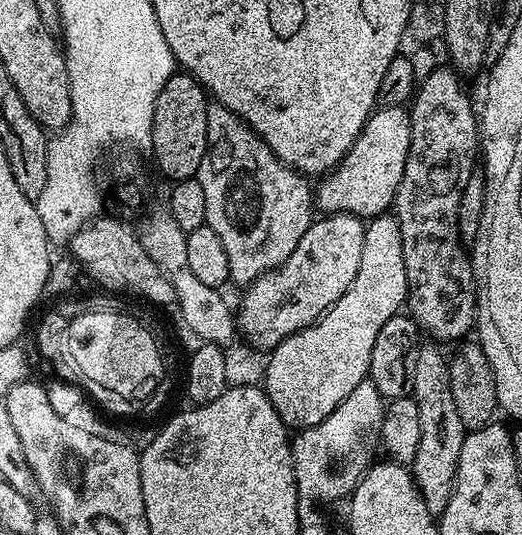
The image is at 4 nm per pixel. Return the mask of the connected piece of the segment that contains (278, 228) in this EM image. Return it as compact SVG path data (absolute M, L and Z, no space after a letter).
M216 101L210 102L207 109L207 149L195 177L203 185L207 200L205 222L219 233L223 249L227 249L229 278L234 284L248 285L265 272L283 265L315 218L315 195L310 180L301 172L285 166L260 135L256 135L234 111Z

